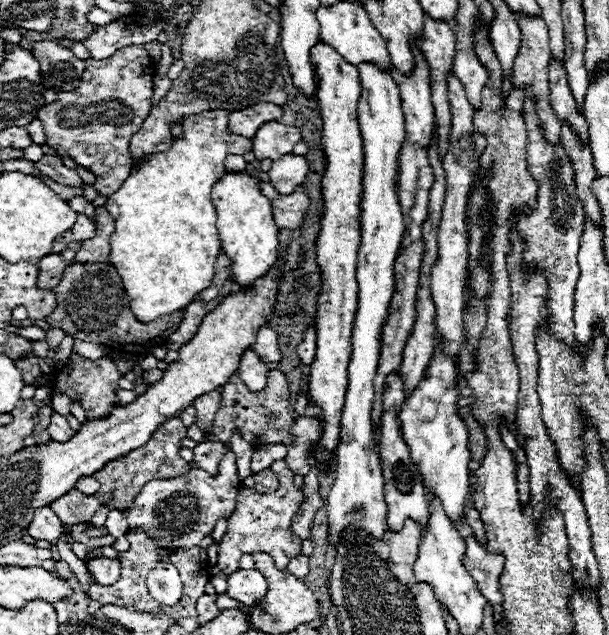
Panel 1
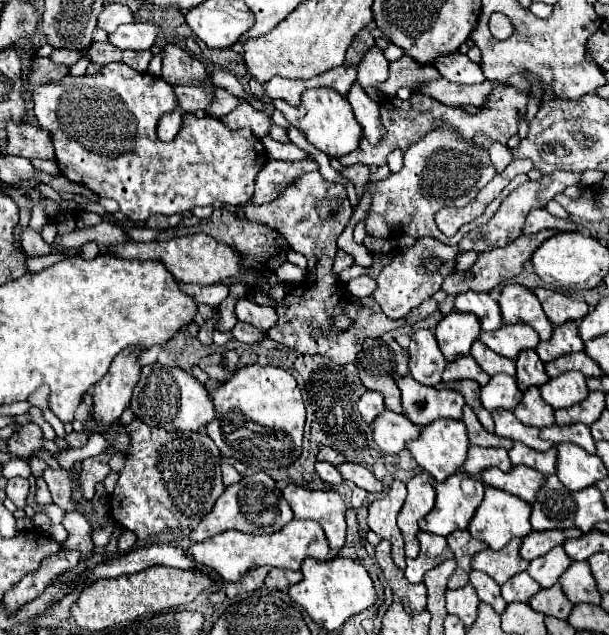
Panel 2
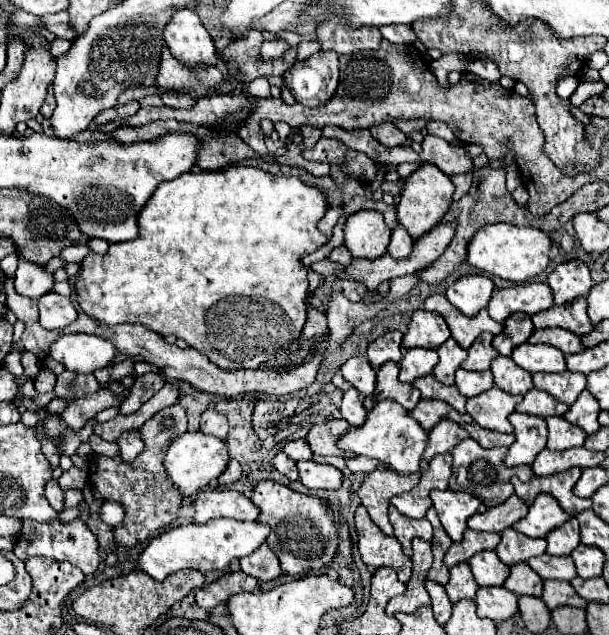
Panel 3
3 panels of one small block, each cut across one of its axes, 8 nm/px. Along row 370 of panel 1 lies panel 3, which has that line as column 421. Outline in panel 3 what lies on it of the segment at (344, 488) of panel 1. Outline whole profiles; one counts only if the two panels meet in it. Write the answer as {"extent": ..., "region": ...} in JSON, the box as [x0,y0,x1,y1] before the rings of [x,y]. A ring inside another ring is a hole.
{"extent":[400,348,438,384],"region":[[[422,348],[406,350],[404,358],[400,360],[400,382],[412,384],[416,378],[432,374],[436,364],[438,364],[436,350],[422,350]]]}

